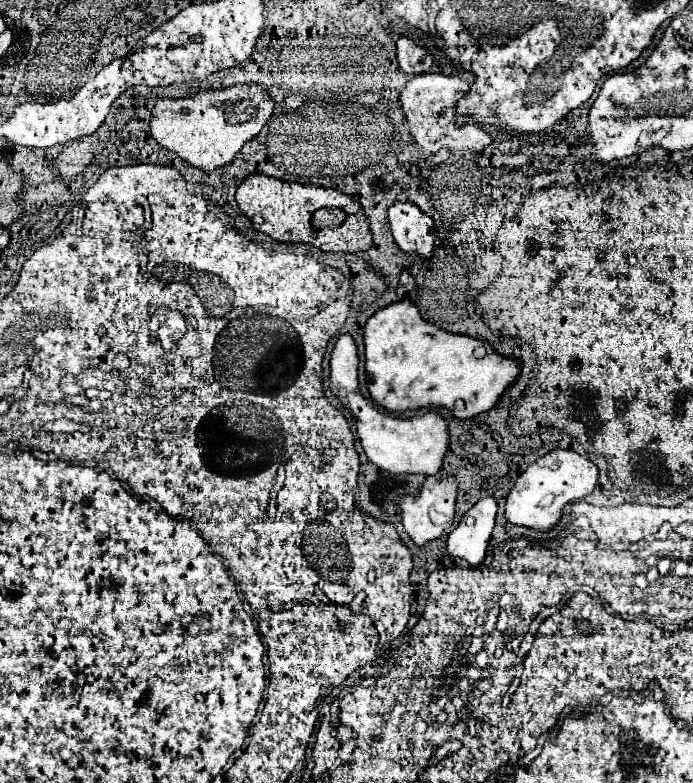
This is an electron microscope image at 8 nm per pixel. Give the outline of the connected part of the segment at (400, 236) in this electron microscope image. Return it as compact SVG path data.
M393 204L389 210L389 224L395 242L403 252L431 258L433 250L441 246L435 222L415 204Z

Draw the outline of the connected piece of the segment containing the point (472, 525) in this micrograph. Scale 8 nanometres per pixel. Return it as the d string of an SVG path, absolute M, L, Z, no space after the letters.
M481 498L449 534L447 548L455 558L467 560L471 566L479 566L485 560L487 546L491 542L497 516L497 500Z

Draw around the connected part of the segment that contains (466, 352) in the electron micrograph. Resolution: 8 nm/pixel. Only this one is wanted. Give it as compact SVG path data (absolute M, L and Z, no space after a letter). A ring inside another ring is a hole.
M409 300L395 302L395 304L391 304L391 306L387 306L387 308L375 312L375 314L367 320L367 324L365 324L365 356L367 356L367 364L365 364L367 374L373 376L373 384L369 384L371 398L373 398L379 406L383 406L385 410L389 410L389 412L407 412L407 410L419 410L419 408L425 408L425 406L443 406L443 408L451 410L451 412L455 414L455 418L471 418L471 416L475 416L475 414L481 414L481 412L491 410L491 408L499 402L499 398L515 384L515 380L517 380L519 374L521 374L521 364L519 364L517 358L497 354L497 352L491 348L491 344L489 344L487 340L475 340L475 338L471 338L471 336L445 332L445 330L441 330L441 328L429 324L427 320L421 318L419 308L417 308L413 302L409 302ZM475 348L485 348L485 354L477 358L477 356L475 356Z

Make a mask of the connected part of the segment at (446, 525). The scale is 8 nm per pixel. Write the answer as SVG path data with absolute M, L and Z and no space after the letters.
M431 476L427 478L427 486L423 486L423 494L419 498L407 498L403 502L403 528L413 538L417 546L423 546L443 532L447 532L455 518L455 500L457 500L457 480L447 476Z

